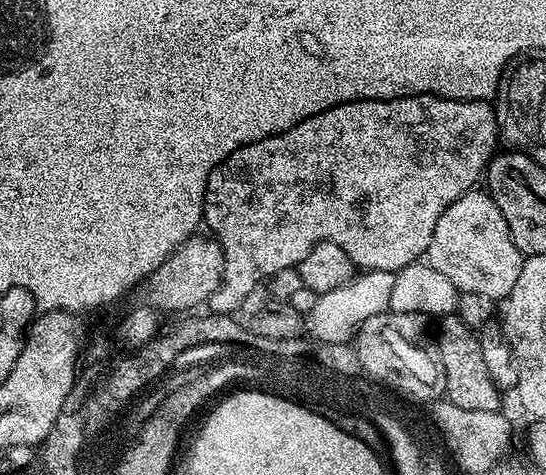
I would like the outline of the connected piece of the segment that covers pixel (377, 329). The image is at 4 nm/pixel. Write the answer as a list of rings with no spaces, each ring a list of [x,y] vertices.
[[[386,311],[366,318],[356,331],[354,347],[359,361],[366,366],[366,376],[380,380],[446,380],[442,370],[442,354],[436,345],[434,328],[429,317],[421,313]]]

